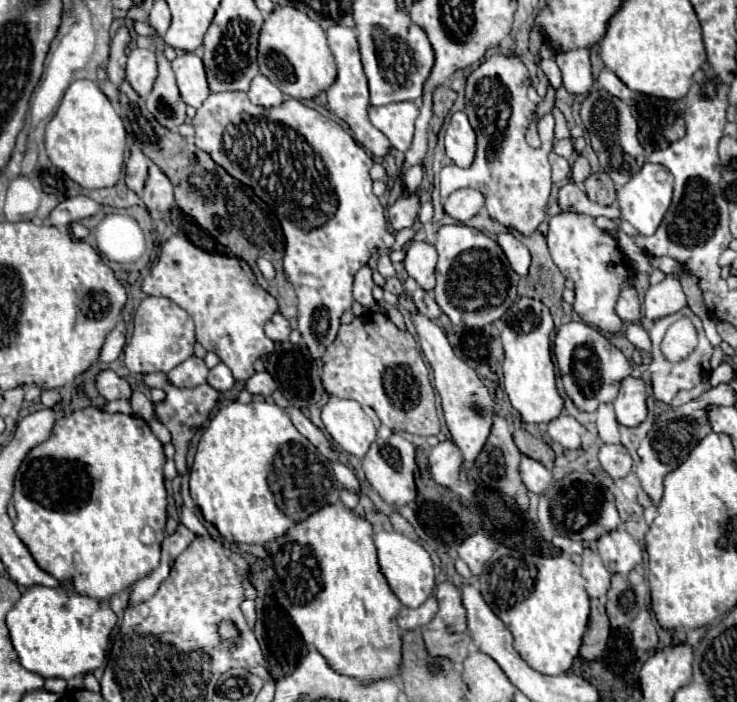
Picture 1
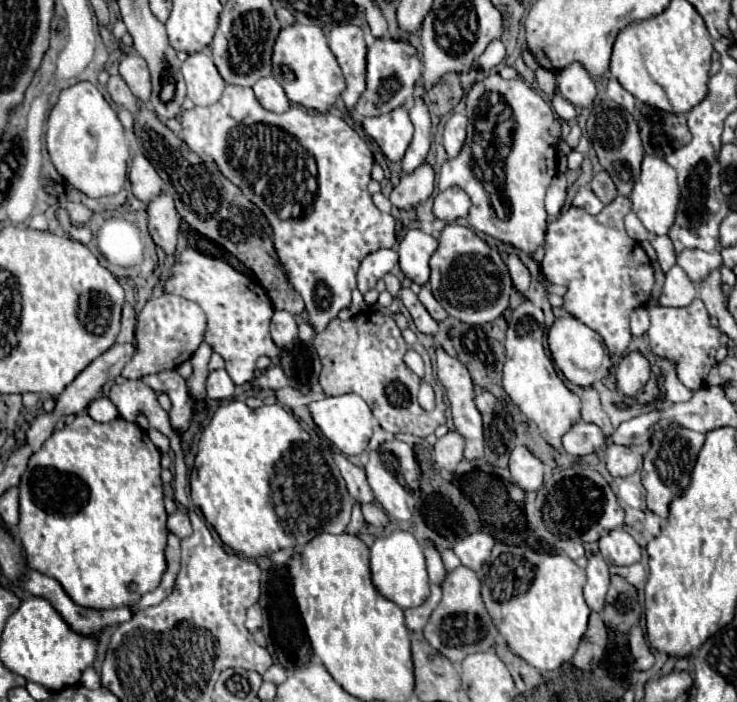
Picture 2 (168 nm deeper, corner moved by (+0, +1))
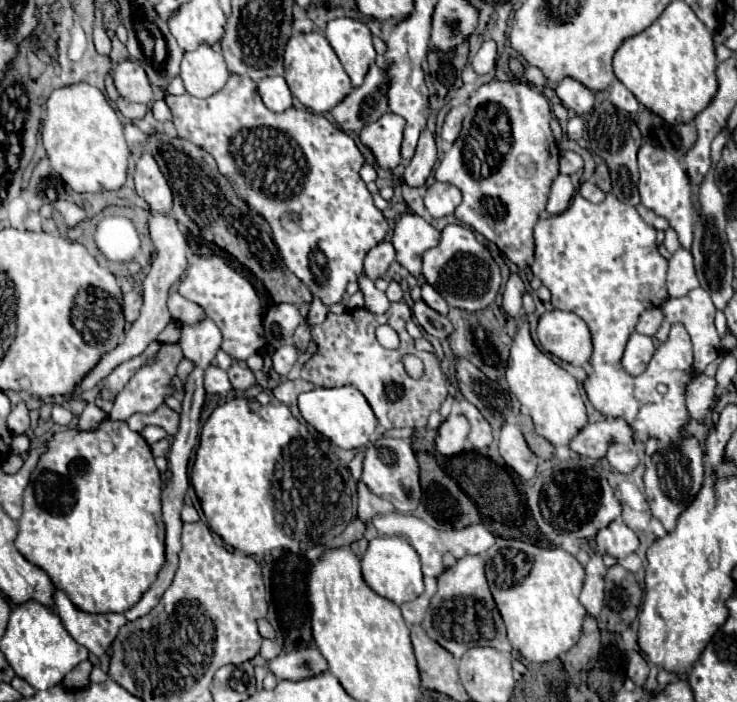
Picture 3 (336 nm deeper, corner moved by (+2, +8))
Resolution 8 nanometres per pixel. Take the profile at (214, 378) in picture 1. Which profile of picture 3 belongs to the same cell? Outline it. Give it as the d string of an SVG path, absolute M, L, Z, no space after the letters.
M211 364L207 370L205 370L205 390L207 394L217 394L217 396L227 396L233 388L231 388L231 382L227 378L227 372L221 370L219 366Z

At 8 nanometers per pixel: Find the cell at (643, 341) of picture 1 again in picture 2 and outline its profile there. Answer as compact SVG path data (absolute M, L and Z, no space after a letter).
M655 355L655 363L657 367L661 369L661 375L663 375L663 387L665 387L665 397L673 403L677 401L687 401L691 399L691 391L687 387L683 387L675 375L675 369L673 369L673 363L665 357L657 357Z

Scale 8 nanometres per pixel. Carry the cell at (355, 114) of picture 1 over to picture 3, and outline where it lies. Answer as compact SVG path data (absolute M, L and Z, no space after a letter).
M337 18L327 24L325 38L339 56L351 84L355 88L361 86L367 70L375 64L375 48L369 28L353 18Z

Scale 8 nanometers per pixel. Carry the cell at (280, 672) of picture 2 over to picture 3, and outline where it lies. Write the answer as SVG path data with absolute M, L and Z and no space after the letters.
M315 646L291 650L287 654L279 654L273 660L263 660L261 656L257 656L253 658L253 664L267 666L279 680L307 680L309 676L327 672L327 660Z

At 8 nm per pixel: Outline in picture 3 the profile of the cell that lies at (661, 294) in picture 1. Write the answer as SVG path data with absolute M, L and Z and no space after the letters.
M679 248L673 258L669 260L669 272L667 272L667 290L671 298L685 296L693 288L697 288L697 275L693 268L693 256L687 248Z

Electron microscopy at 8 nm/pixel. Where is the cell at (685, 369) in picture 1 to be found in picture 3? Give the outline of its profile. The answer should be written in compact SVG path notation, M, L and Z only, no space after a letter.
M695 288L693 292L689 292L687 296L681 296L681 298L669 298L661 304L661 310L665 314L665 320L659 328L659 332L655 334L655 338L659 342L665 342L667 336L669 336L669 330L673 324L683 324L685 330L689 332L691 336L691 342L693 342L693 352L695 352L695 374L701 374L705 370L707 364L711 364L717 356L719 356L719 342L721 342L721 336L717 334L715 330L715 324L713 324L713 316L715 316L715 306L711 302L711 296L703 290L703 288Z

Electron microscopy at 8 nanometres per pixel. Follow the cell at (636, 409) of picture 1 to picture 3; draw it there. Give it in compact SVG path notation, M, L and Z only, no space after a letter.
M633 332L629 342L627 342L625 354L623 354L623 368L629 374L637 376L647 368L653 354L655 354L653 338L645 336L645 334L639 334L639 332Z

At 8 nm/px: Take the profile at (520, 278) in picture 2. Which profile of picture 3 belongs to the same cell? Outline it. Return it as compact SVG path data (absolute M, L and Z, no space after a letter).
M511 274L507 280L507 286L503 290L503 310L507 316L519 318L519 314L523 310L523 304L521 304L523 294L525 294L523 280L519 278L519 274Z

